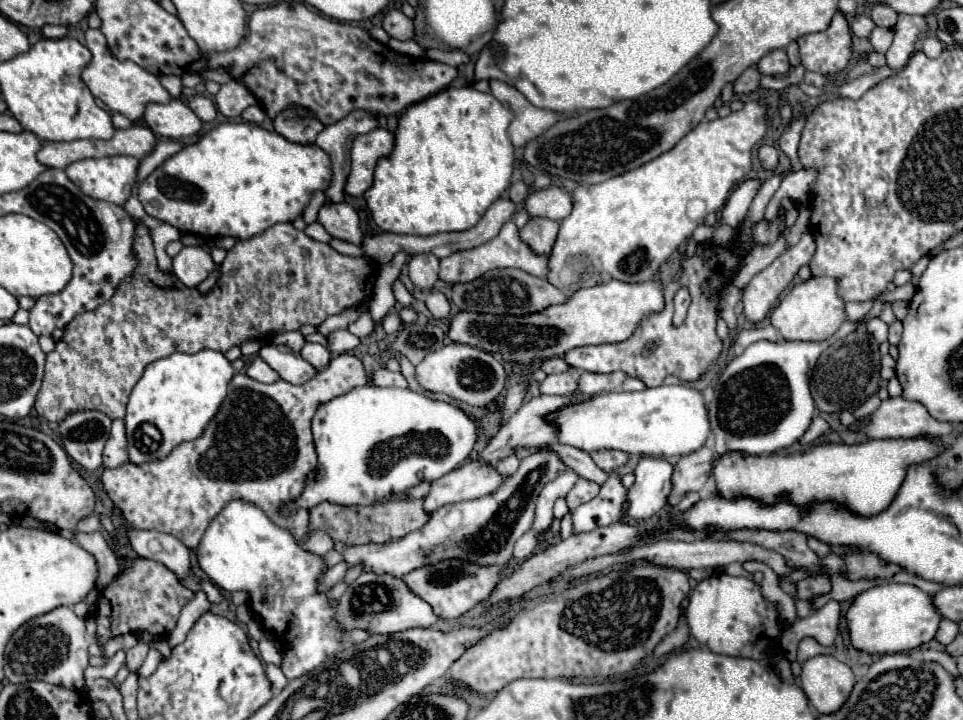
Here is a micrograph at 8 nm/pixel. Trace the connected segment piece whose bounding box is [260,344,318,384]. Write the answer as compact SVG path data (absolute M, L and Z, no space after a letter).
M268 344L260 350L260 358L274 368L282 380L290 382L290 384L304 384L308 380L312 380L316 376L316 368L312 364L308 364L300 352L292 352L286 346L276 346L276 344Z

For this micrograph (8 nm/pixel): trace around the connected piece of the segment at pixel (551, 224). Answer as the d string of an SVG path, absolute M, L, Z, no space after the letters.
M530 218L530 222L520 230L520 236L536 254L550 254L558 236L558 228L560 222L556 220Z

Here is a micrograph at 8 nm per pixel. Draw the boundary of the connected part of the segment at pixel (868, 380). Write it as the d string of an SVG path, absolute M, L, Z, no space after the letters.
M856 330L846 338L838 340L824 352L812 374L812 398L816 410L838 414L842 410L854 412L864 404L880 386L880 344L866 332Z

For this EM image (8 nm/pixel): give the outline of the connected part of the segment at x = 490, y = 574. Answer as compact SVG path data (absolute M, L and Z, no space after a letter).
M452 558L452 560L442 560L436 566L416 568L410 574L406 574L404 580L408 580L408 586L412 588L412 592L416 592L420 598L428 600L428 604L432 604L432 608L436 608L436 614L446 620L446 618L458 618L464 612L468 612L470 608L474 608L476 604L490 598L490 594L502 580L506 568L508 568L508 564L480 566L480 564Z

